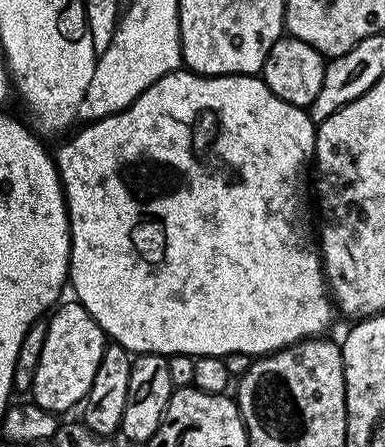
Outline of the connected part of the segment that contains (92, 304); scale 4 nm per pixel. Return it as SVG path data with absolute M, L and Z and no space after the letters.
M189 70L170 72L164 78L160 78L140 98L136 98L127 106L125 112L118 112L115 116L106 116L103 120L92 120L81 130L75 131L56 151L56 163L58 176L62 179L62 190L66 194L66 216L70 220L70 275L68 277L69 287L74 287L73 299L88 310L88 314L96 323L102 327L103 333L113 343L127 348L131 354L153 354L167 358L176 354L185 356L220 356L226 357L230 354L246 354L253 358L261 358L270 353L278 352L301 340L309 340L310 337L321 337L324 330L330 324L330 319L336 316L332 307L332 297L326 283L326 273L322 270L322 258L316 236L310 233L310 220L306 217L306 167L309 169L314 155L314 134L316 131L315 121L311 120L310 113L305 108L297 108L284 98L276 98L272 90L261 78L254 76L199 76Z

